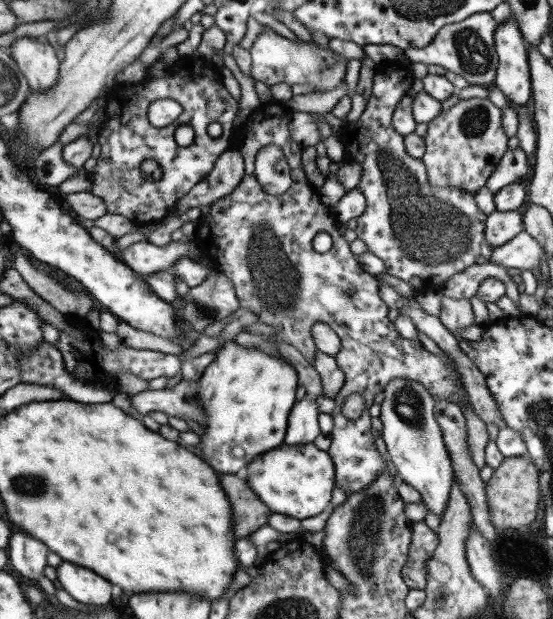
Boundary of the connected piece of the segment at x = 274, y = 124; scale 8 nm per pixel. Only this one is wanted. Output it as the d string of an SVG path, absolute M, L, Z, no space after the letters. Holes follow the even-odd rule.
M264 102L255 107L254 113L242 124L245 129L244 136L237 147L237 152L243 159L242 178L228 196L212 202L209 212L206 211L206 214L201 216L200 220L206 221L209 225L209 236L207 240L197 241L196 246L200 255L216 263L217 270L220 270L233 284L240 308L246 308L249 311L248 318L258 318L262 324L272 326L277 332L276 340L290 344L309 365L313 366L317 352L309 332L311 326L315 322L324 322L338 335L340 349L334 358L337 368L343 373L343 384L333 399L334 409L330 416L334 426L327 435L330 440L327 453L334 465L335 487L342 489L347 497L367 488L385 466L384 460L374 446L374 438L371 436L371 418L367 410L372 406L376 394L382 393L393 379L418 382L427 389L435 401L448 400L462 409L465 405L470 406L470 404L460 402L462 400L461 392L464 393L463 386L459 375L452 372L455 365L447 353L444 353L444 357L439 358L426 352L418 339L402 338L396 332L393 322L386 317L388 307L378 295L376 277L364 272L357 257L350 252L348 242L340 236L337 230L338 222L334 218L334 211L328 210L328 207L324 207L324 204L320 203L320 195L317 194L313 184L307 181L301 169L303 146L290 138L288 127L286 127L293 112L286 104ZM268 144L278 146L277 148L289 168L290 186L279 195L266 194L254 176L256 154ZM322 231L330 235L332 243L328 251L318 253L312 249L310 242L318 232ZM348 394L360 394L364 400L364 411L357 420L345 419L339 413Z

